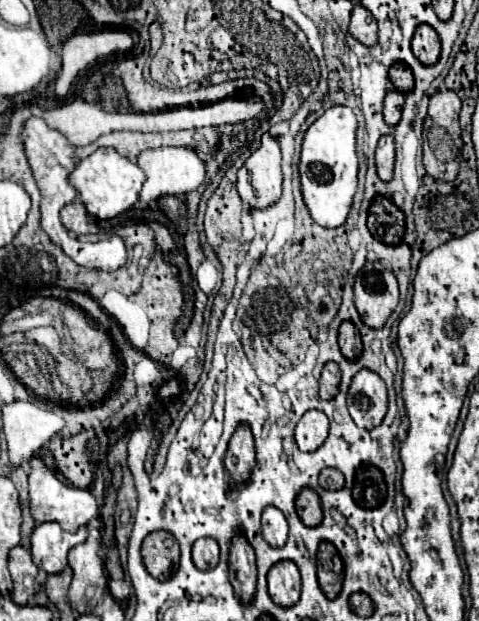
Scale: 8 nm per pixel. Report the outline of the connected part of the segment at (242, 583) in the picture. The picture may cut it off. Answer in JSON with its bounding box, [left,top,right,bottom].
[229,534,257,602]

